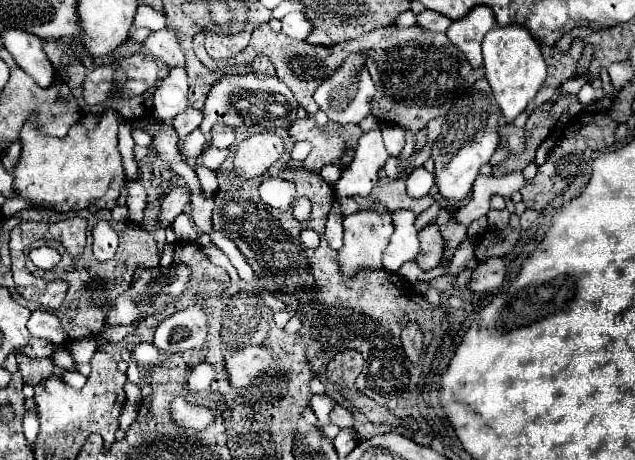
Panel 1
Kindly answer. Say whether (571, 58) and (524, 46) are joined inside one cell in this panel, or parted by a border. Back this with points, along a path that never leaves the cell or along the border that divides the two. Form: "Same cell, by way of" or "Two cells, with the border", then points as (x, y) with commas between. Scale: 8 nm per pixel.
Two cells, with the border (527, 109), (532, 99), (539, 93), (547, 75), (547, 63), (543, 58), (540, 45)

